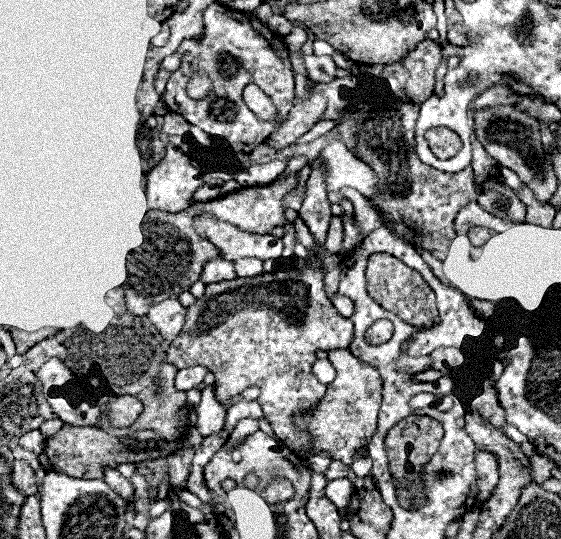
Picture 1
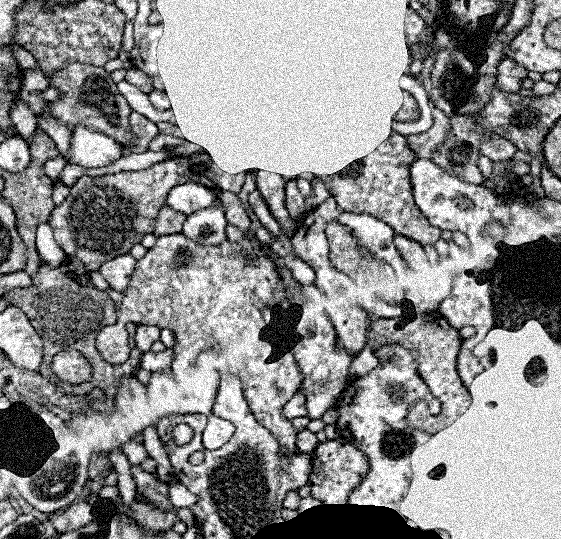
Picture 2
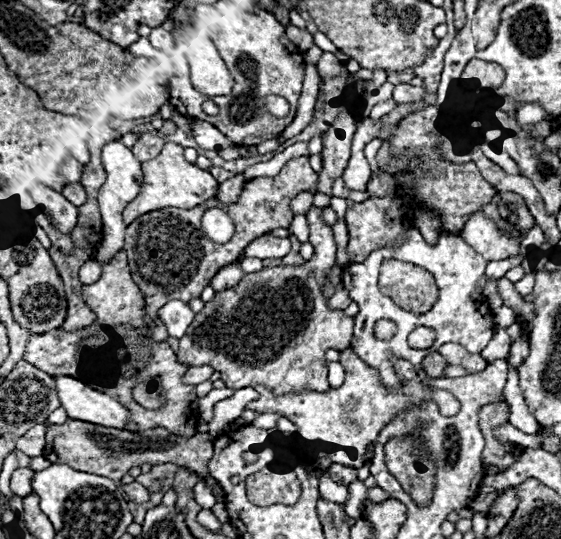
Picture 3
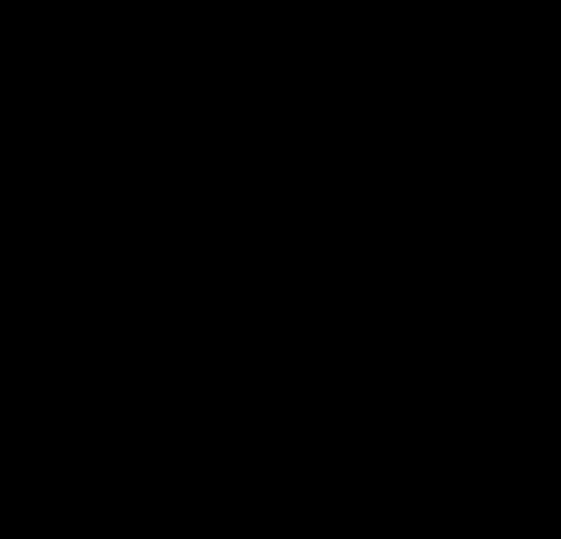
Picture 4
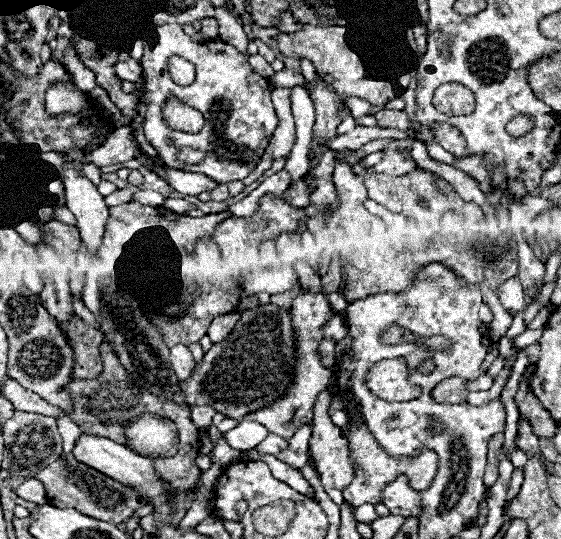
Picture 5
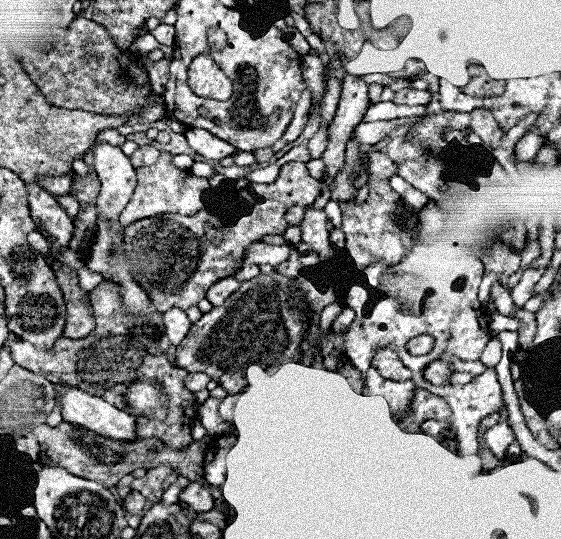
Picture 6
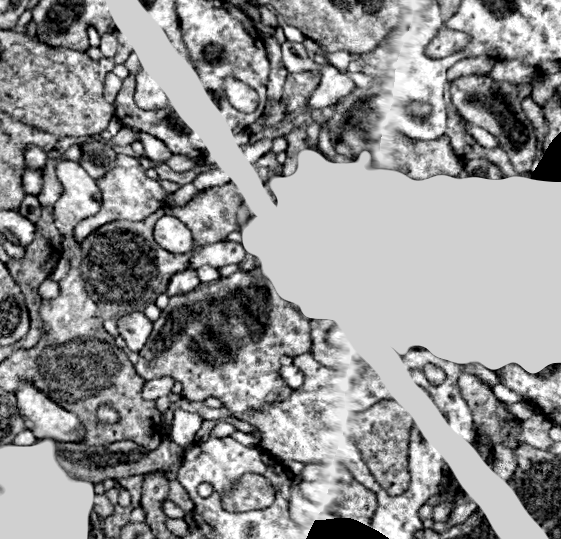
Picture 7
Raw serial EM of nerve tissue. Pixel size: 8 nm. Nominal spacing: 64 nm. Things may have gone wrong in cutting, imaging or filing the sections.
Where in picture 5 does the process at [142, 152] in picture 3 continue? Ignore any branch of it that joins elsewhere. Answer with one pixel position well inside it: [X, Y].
[121, 197]

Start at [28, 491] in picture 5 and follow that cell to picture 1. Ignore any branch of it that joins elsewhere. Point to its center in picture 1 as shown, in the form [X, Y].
[34, 442]

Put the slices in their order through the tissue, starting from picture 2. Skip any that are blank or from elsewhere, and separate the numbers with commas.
2, 1, 7, 3, 6, 5

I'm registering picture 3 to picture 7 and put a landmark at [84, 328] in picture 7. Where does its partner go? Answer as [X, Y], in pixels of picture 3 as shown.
[122, 312]

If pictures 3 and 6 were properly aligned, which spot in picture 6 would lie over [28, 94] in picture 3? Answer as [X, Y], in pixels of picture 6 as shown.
[33, 89]

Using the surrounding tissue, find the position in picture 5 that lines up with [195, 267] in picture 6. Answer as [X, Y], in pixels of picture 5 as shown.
[193, 299]

